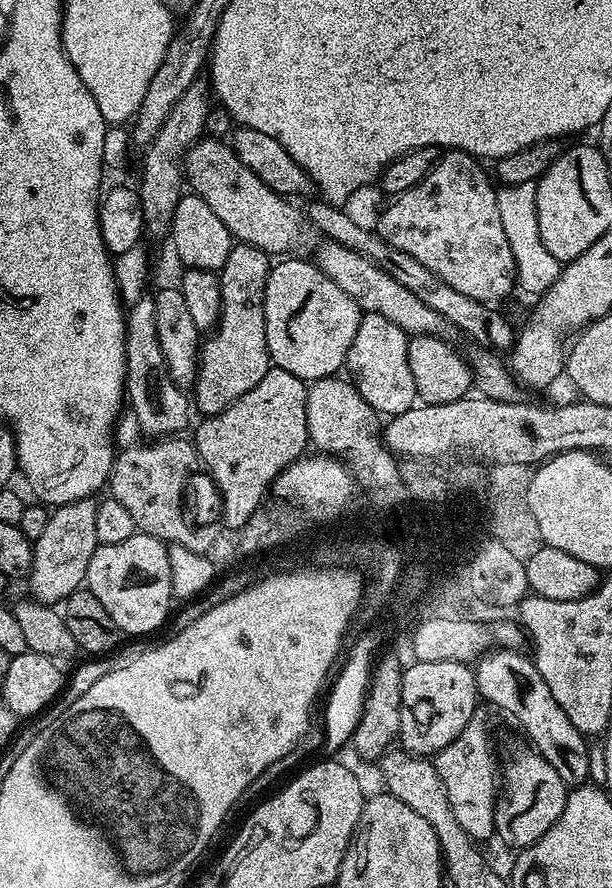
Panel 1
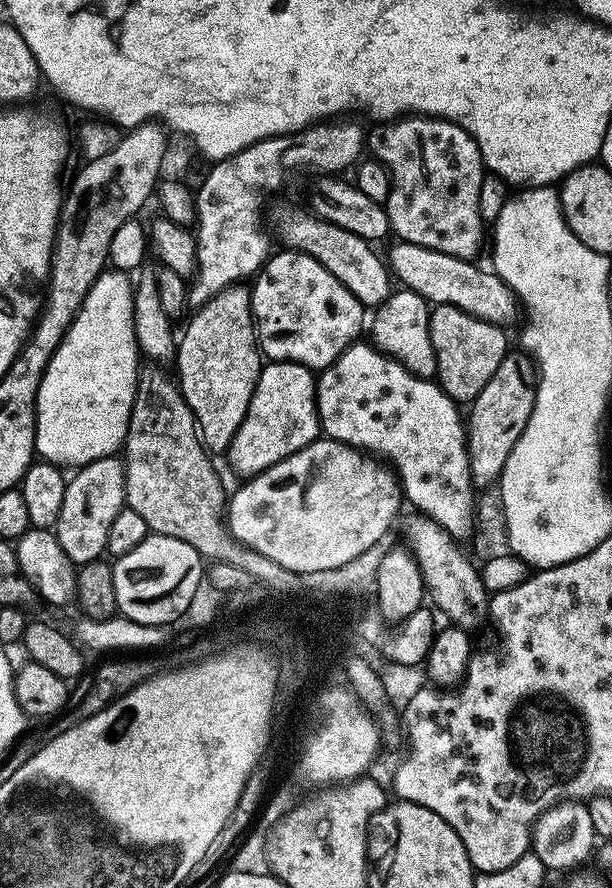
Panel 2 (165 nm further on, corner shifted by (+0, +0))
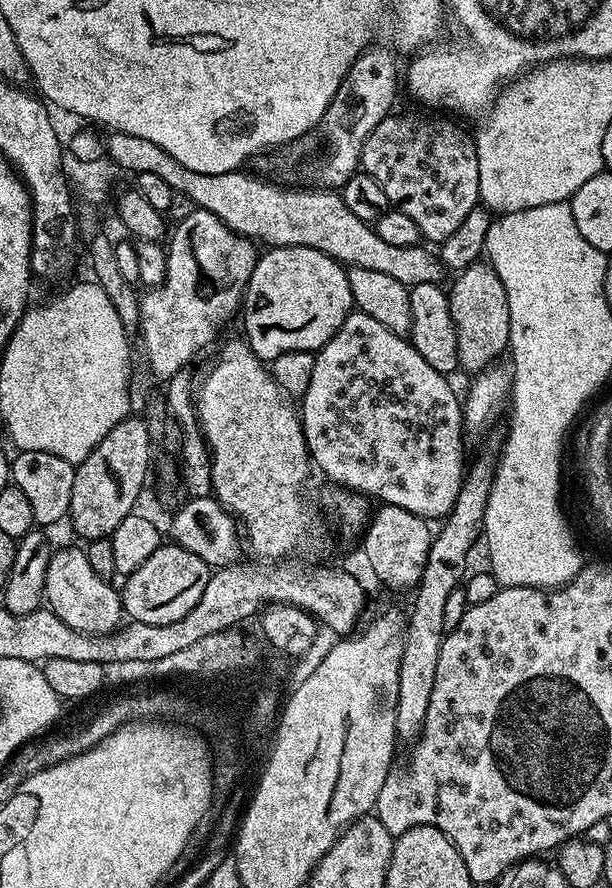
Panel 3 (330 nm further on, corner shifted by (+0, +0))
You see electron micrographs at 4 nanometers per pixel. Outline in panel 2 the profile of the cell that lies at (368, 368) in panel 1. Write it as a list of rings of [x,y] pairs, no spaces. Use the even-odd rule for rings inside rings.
[[[401,287],[380,303],[374,312],[376,317],[373,320],[371,317],[370,320],[371,343],[385,356],[401,364],[406,371],[413,372],[423,380],[433,379],[436,374],[436,359],[428,330],[429,311],[430,305],[427,300],[423,300],[419,294],[411,292],[409,288]]]

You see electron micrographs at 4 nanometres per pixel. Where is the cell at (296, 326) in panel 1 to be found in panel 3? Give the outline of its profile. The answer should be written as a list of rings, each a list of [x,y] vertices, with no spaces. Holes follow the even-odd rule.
[[[286,246],[284,248],[268,248],[257,259],[254,270],[250,274],[248,284],[242,297],[242,316],[244,312],[243,335],[259,360],[271,362],[278,354],[286,354],[294,350],[315,353],[323,348],[330,338],[346,322],[348,313],[353,311],[352,291],[345,265],[339,260],[322,254],[322,250],[310,250],[310,246]]]

